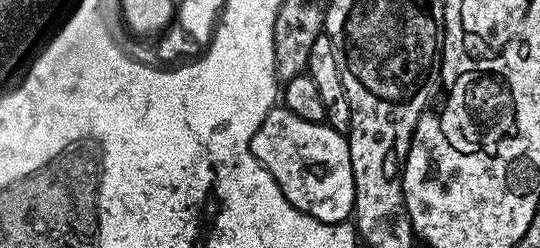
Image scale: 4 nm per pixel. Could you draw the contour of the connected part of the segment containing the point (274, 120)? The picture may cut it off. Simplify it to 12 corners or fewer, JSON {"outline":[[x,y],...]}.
{"outline":[[277,106],[252,152],[298,210],[353,215],[348,141]]}

